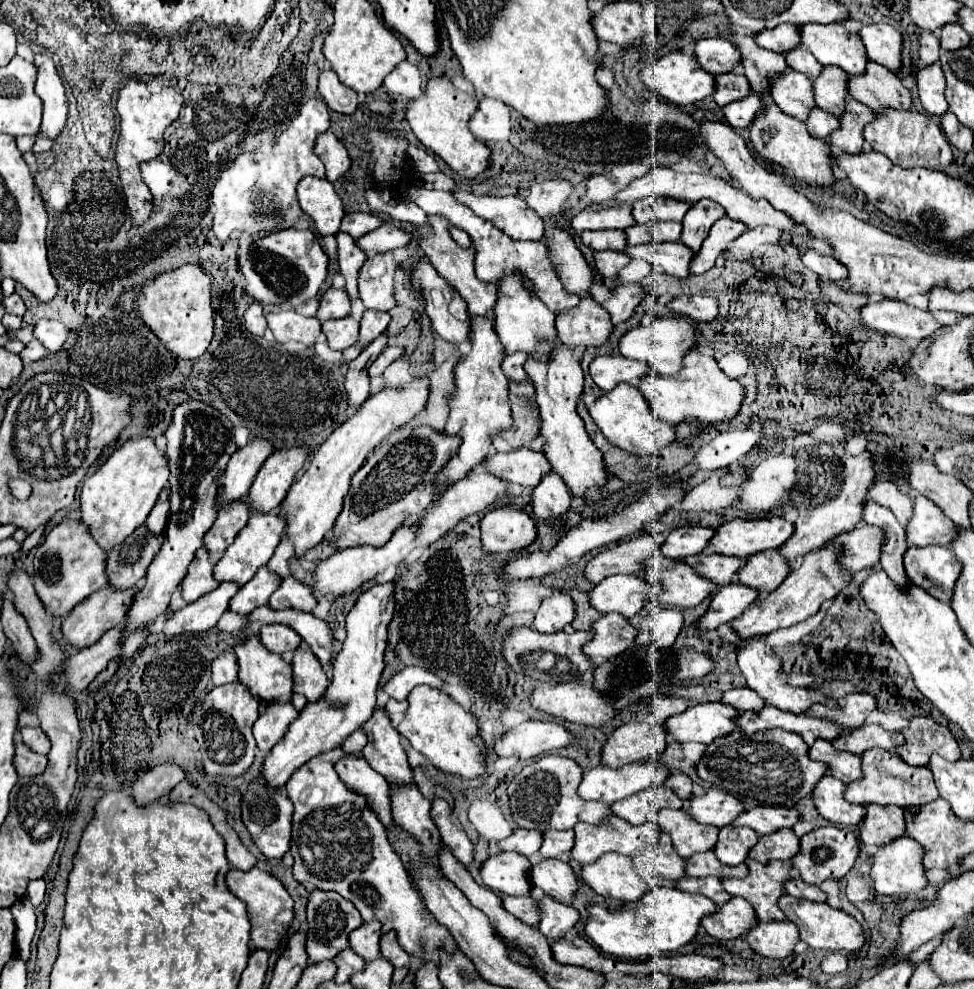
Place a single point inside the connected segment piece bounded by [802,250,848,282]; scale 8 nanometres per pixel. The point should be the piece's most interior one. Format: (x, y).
(824, 266)

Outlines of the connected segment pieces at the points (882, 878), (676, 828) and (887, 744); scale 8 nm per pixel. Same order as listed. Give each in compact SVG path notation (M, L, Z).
M910 836L898 838L892 844L884 846L884 850L878 850L872 856L870 868L876 892L886 896L902 896L924 890L928 886L928 880L922 856L922 846Z
M670 808L658 812L658 826L672 836L674 848L682 858L690 858L696 852L712 850L720 832L714 826L704 826L696 822L686 810Z
M864 724L860 730L852 730L852 734L838 738L832 742L836 750L846 750L852 754L862 754L872 748L896 750L904 744L904 736L900 732L888 732L876 724Z

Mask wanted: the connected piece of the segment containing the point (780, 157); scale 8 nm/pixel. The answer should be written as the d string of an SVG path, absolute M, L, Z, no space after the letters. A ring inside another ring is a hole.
M762 98L762 100L766 102L766 108L750 126L750 140L756 148L756 152L764 160L770 160L770 162L782 166L784 170L792 172L798 180L806 182L808 186L828 188L828 186L836 184L836 176L832 172L832 146L826 140L814 138L806 130L804 122L780 112L776 108L776 104L772 102L772 98Z

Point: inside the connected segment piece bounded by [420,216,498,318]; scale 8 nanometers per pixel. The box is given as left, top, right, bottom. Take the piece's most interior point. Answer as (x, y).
(456, 265)

